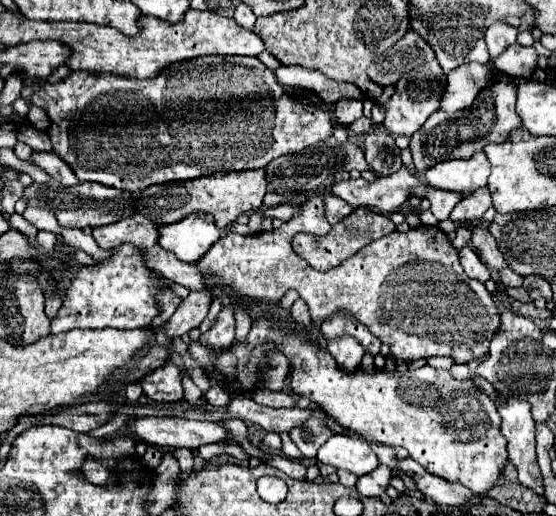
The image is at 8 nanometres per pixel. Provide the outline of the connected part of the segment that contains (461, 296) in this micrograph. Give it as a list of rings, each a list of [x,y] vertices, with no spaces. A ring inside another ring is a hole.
[[[312,196],[306,204],[302,204],[300,212],[292,218],[292,222],[284,222],[278,230],[258,232],[250,236],[240,236],[236,232],[224,234],[214,246],[198,260],[194,266],[206,274],[212,282],[222,282],[228,292],[240,296],[244,302],[258,304],[278,304],[288,290],[296,290],[300,298],[308,304],[314,324],[320,328],[326,318],[332,318],[336,312],[348,312],[360,324],[364,324],[382,344],[390,346],[390,354],[394,362],[412,362],[418,358],[430,356],[448,356],[456,364],[468,364],[472,360],[482,360],[488,354],[490,338],[498,332],[500,314],[498,308],[486,290],[486,286],[478,280],[466,276],[458,262],[458,250],[450,244],[448,236],[436,226],[418,226],[408,232],[392,232],[384,238],[378,238],[350,256],[346,262],[338,264],[328,272],[314,270],[304,258],[300,258],[292,248],[292,238],[296,232],[306,234],[328,234],[328,222],[324,216],[324,200],[322,196]],[[390,238],[394,238],[394,262]]]

